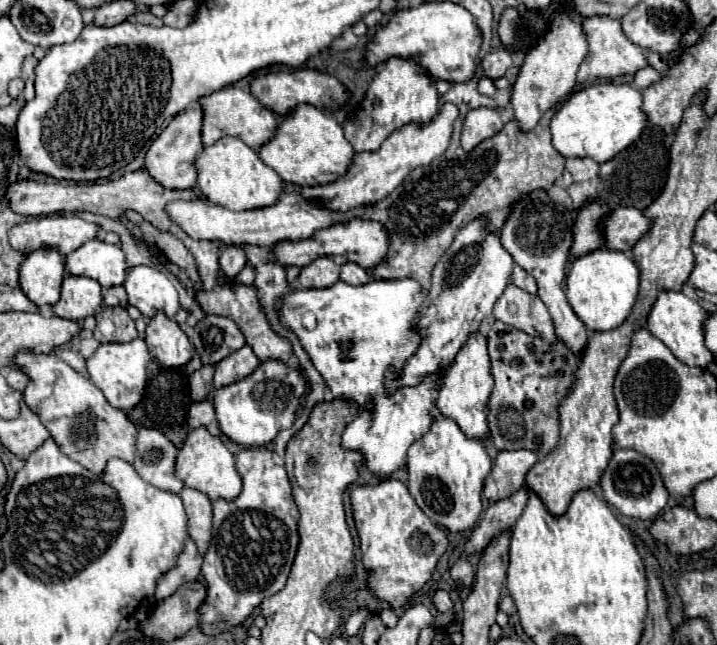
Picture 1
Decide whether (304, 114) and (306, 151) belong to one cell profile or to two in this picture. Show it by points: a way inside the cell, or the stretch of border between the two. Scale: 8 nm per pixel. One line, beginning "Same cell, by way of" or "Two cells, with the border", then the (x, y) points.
Same cell, by way of (303, 133)

